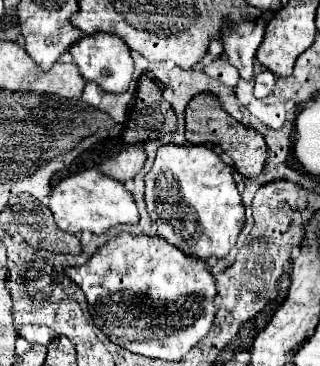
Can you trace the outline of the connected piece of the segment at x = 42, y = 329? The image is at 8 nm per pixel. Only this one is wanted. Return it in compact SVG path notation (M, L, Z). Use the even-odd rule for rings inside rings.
M28 324L28 326L24 326L24 330L30 330L32 334L28 334L28 342L38 342L38 344L48 344L52 338L56 338L56 334L52 334L52 330L50 328L46 328L46 326L32 326L32 324Z

